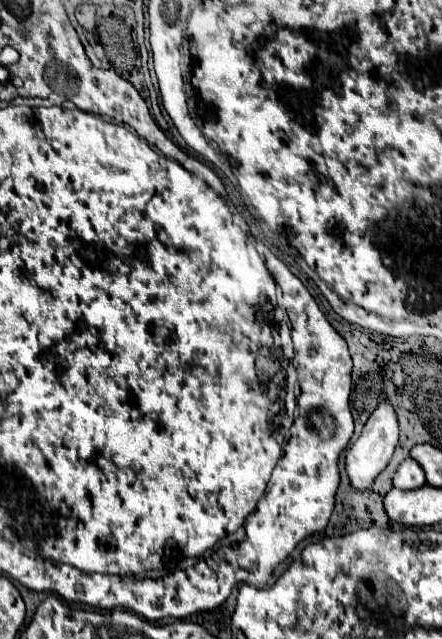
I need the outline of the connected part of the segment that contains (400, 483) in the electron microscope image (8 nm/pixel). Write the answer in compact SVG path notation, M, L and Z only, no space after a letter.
M407 458L395 472L393 478L393 486L399 490L415 490L421 488L425 484L425 474L423 468L419 466L419 462L415 462L413 458Z

